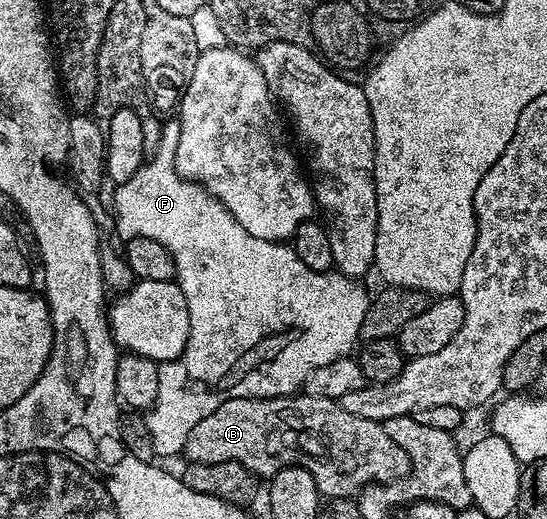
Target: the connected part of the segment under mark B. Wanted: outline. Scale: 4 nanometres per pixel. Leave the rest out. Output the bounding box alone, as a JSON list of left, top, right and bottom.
[182,394,411,497]

